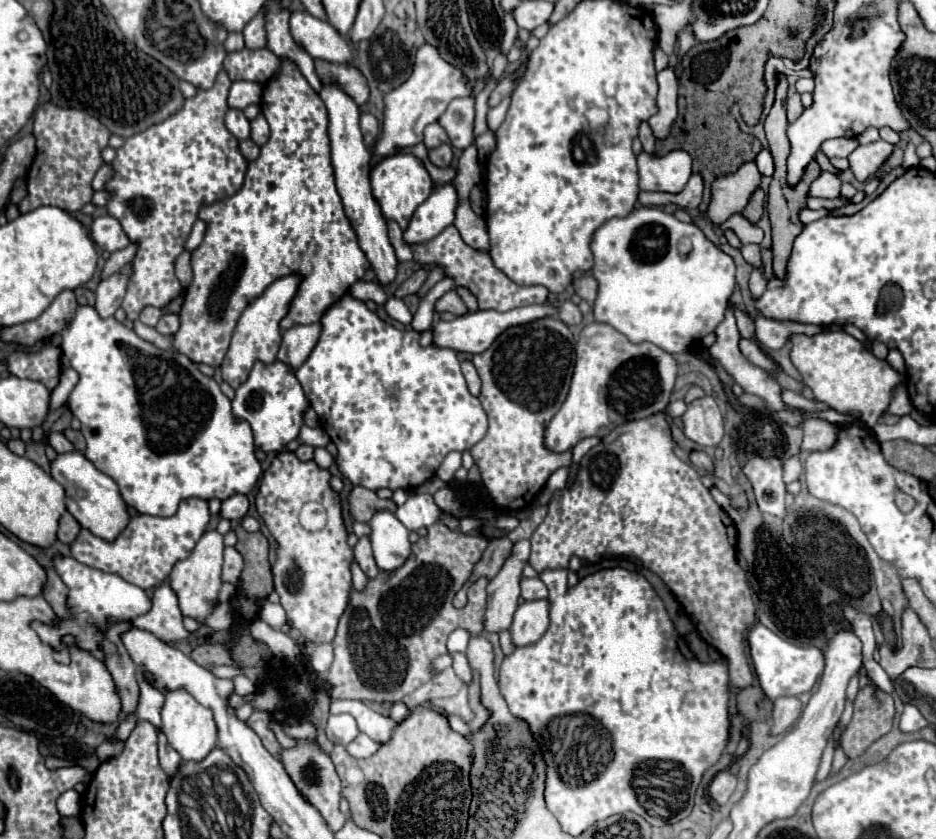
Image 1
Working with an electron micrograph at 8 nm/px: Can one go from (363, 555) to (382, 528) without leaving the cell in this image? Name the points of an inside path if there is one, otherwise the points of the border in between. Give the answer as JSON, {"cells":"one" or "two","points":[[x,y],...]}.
{"cells":"two","points":[[370,537],[375,562],[377,563],[377,566],[379,567],[380,571]]}

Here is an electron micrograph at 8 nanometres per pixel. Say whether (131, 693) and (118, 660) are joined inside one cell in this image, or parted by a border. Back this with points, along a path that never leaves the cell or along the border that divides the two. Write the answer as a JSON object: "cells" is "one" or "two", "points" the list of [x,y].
{"cells":"one","points":[[132,692]]}

